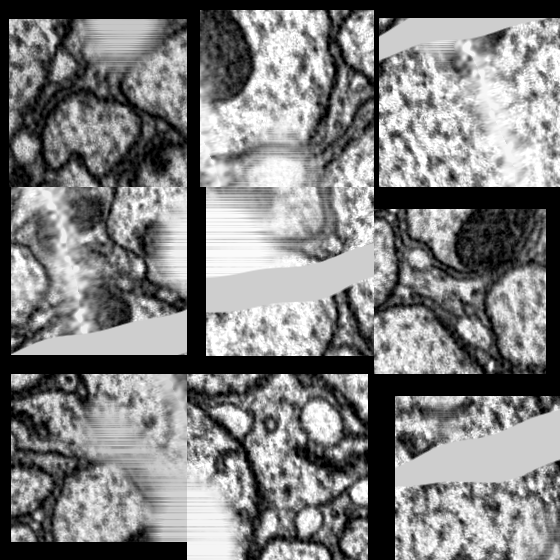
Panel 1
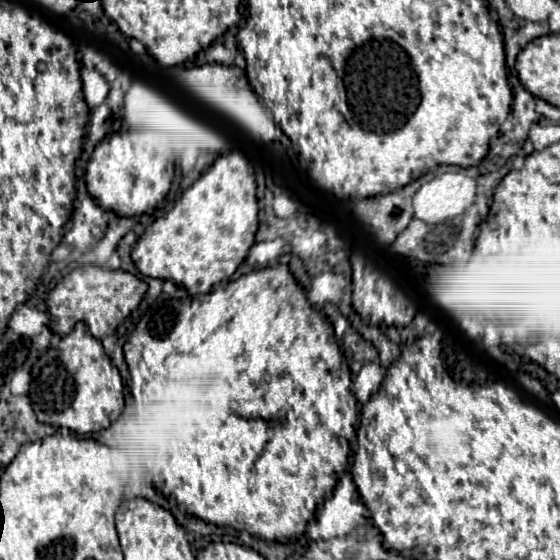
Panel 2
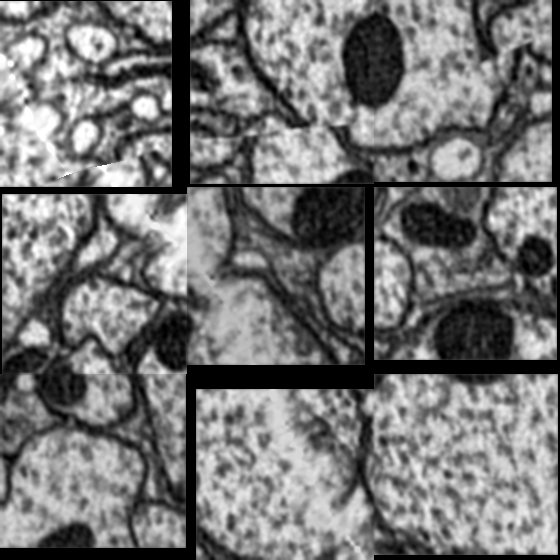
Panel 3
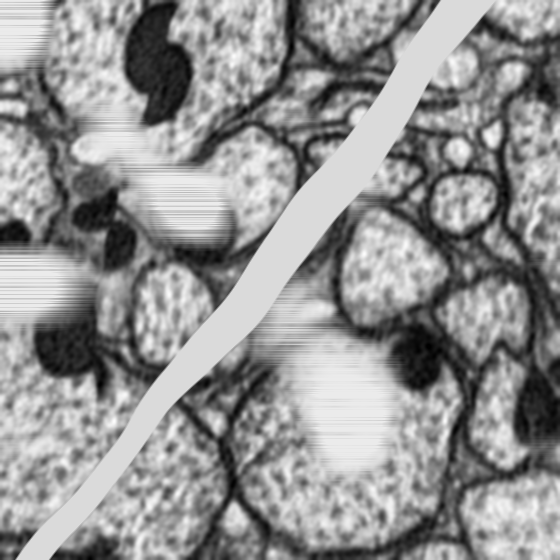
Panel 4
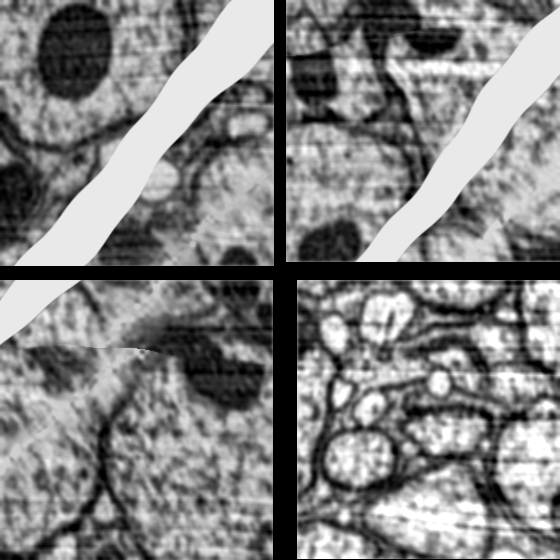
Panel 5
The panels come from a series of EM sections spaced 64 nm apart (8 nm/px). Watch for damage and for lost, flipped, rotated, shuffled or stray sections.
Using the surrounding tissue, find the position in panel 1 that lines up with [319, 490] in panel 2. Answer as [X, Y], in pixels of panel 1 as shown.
[533, 553]

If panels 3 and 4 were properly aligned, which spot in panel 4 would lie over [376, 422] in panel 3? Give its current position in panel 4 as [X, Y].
[199, 462]

